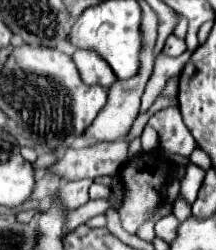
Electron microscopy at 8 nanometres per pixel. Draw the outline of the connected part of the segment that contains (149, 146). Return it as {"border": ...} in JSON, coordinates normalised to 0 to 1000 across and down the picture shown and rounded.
{"border":[[[676,500],[667,532],[657,532],[657,604],[704,612],[704,604],[722,604],[722,588],[731,588],[731,532],[694,500]]]}

